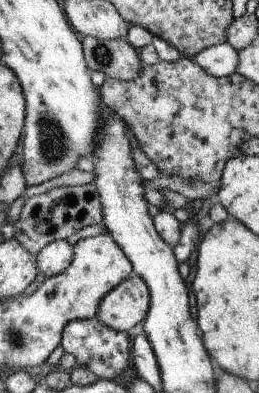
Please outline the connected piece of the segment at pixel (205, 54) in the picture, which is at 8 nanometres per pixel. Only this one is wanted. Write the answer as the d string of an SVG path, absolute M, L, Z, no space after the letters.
M229 42L207 47L193 58L208 73L216 77L228 77L237 73L239 51Z

